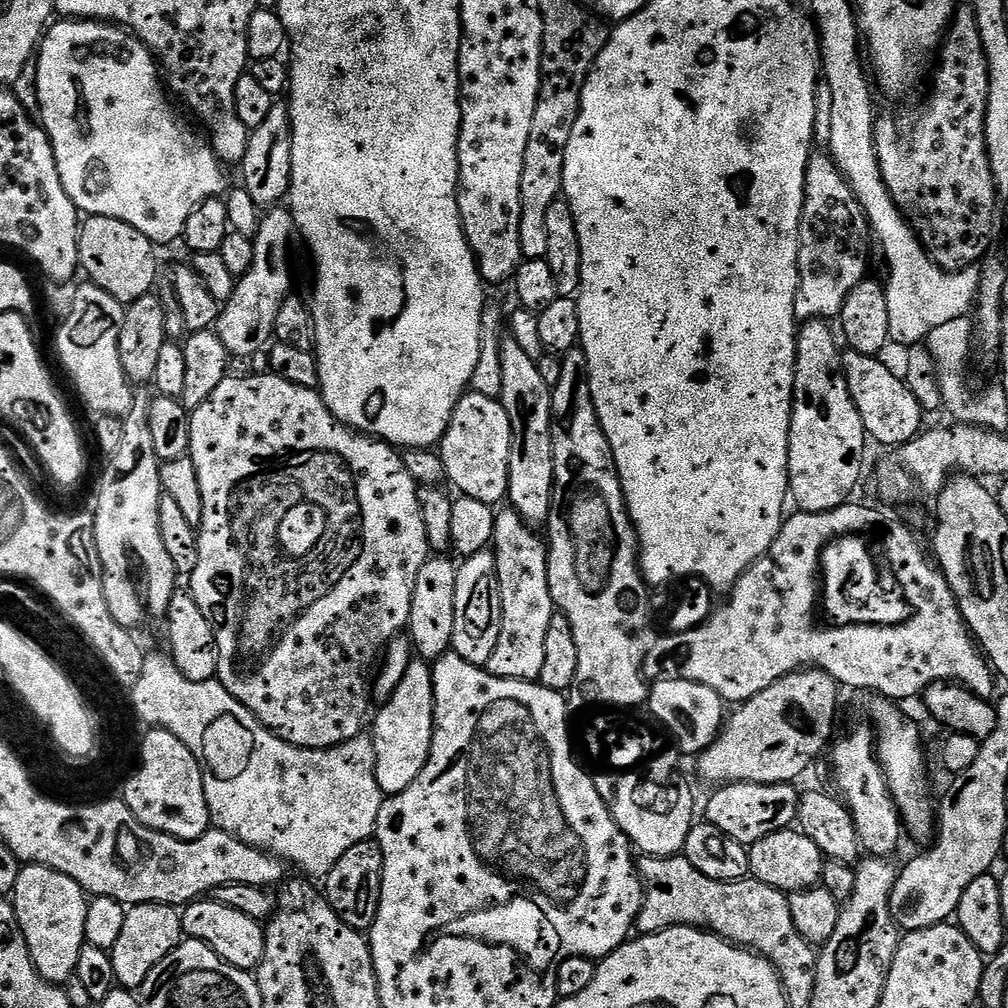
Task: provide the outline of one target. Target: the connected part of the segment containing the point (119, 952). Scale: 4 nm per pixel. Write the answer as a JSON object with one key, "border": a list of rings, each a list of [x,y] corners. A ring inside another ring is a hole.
{"border":[[[134,904],[126,911],[126,922],[118,942],[110,949],[114,962],[116,983],[121,988],[139,990],[146,978],[150,978],[150,970],[173,952],[184,936],[184,921],[181,913],[170,904]]]}

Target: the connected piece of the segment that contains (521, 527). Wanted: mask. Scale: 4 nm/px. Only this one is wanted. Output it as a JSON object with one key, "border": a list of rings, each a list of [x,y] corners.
{"border":[[[508,506],[497,511],[494,522],[494,534],[491,547],[496,554],[496,577],[500,587],[500,633],[498,646],[494,646],[494,654],[490,654],[486,670],[491,676],[500,676],[503,680],[539,681],[542,674],[542,662],[546,658],[546,629],[550,626],[550,618],[554,615],[554,605],[550,586],[548,585],[548,549],[545,541],[536,537],[537,529],[526,523],[515,508]]]}

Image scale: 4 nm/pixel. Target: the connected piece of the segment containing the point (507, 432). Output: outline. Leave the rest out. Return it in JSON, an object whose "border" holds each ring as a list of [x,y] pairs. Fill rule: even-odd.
{"border":[[[471,390],[465,392],[438,445],[442,466],[446,466],[447,483],[453,484],[459,495],[499,505],[499,500],[503,501],[508,494],[511,441],[510,414],[506,414],[499,399]]]}

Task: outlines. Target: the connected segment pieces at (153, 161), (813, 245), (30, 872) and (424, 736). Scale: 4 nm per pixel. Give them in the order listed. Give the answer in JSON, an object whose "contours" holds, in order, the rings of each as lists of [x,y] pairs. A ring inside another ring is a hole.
{"contours":[[[[64,18],[59,22],[61,24],[53,23],[45,31],[38,44],[38,55],[35,57],[36,97],[40,103],[38,116],[42,121],[44,131],[47,132],[52,143],[58,174],[62,178],[62,186],[66,190],[66,194],[75,202],[77,209],[81,213],[88,216],[118,218],[122,222],[134,226],[134,230],[141,232],[147,240],[152,241],[153,245],[161,246],[160,244],[168,244],[171,240],[179,241],[184,234],[186,218],[190,218],[190,214],[194,214],[194,210],[202,202],[214,200],[225,195],[224,191],[228,188],[228,180],[224,177],[225,165],[216,157],[216,150],[207,139],[199,140],[176,117],[176,112],[172,109],[173,101],[162,83],[162,72],[158,67],[158,61],[152,55],[152,51],[137,36],[133,36],[127,28],[119,27],[111,22],[82,20],[79,18]]],[[[813,151],[806,166],[804,209],[800,219],[800,285],[794,302],[797,321],[828,322],[839,317],[846,298],[850,298],[850,290],[869,275],[868,240],[870,242],[868,220],[851,187],[830,155]]],[[[25,864],[10,899],[38,974],[51,984],[67,985],[76,975],[78,954],[86,943],[84,931],[89,897],[84,888],[58,870],[41,864]]],[[[413,658],[402,682],[394,690],[389,700],[383,701],[380,713],[370,724],[370,735],[374,754],[376,755],[376,777],[378,786],[385,797],[396,796],[426,766],[432,749],[434,734],[434,682],[432,681],[432,664],[429,661]]]]}

